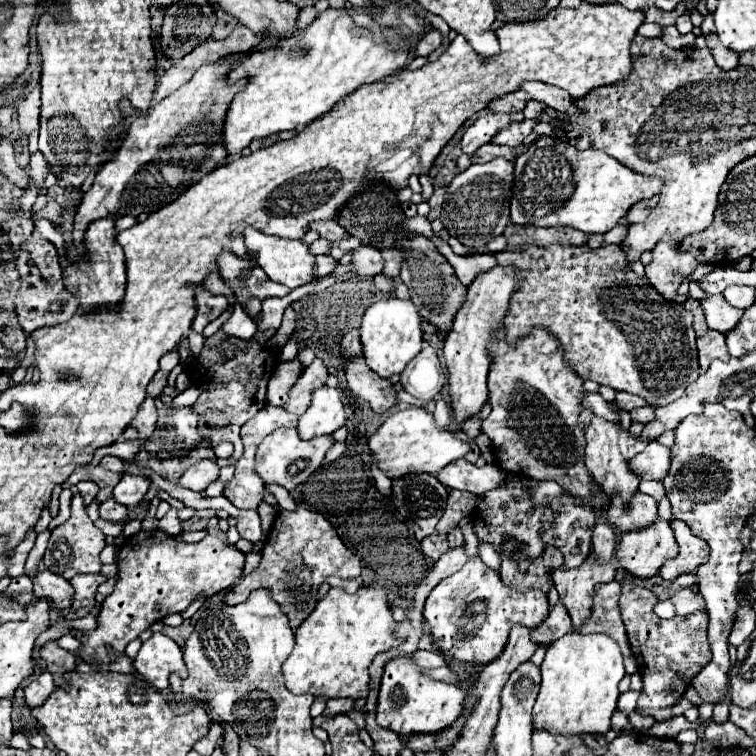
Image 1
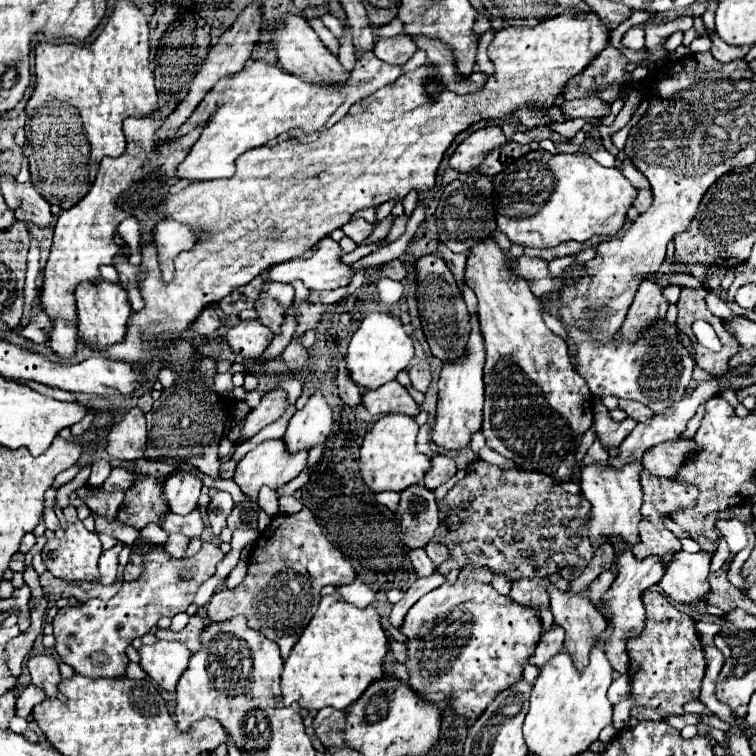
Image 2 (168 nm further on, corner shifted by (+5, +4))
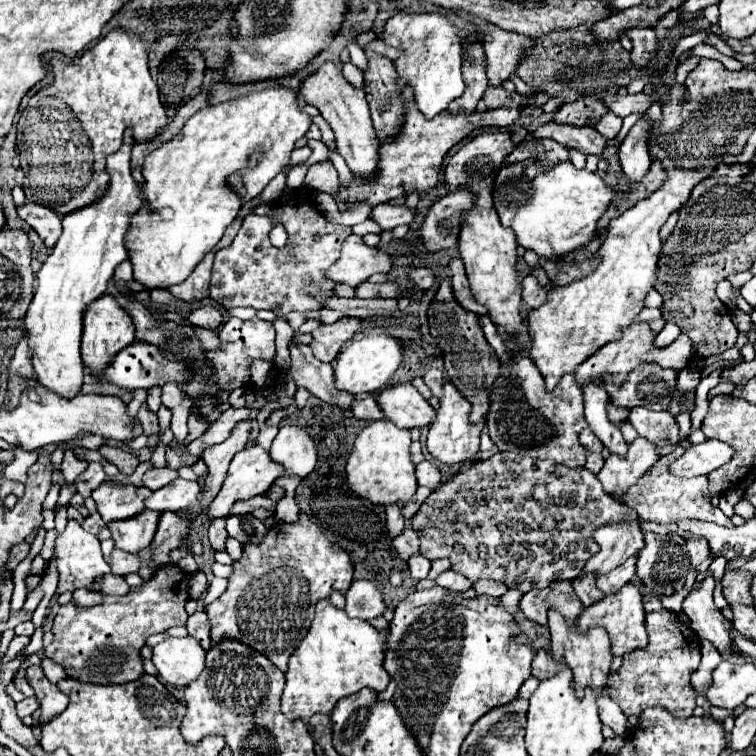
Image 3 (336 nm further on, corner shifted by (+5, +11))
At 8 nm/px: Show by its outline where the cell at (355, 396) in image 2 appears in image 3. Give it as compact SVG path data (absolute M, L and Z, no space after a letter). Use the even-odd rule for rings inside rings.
M355 396L353 404L351 404L351 412L353 412L355 418L365 420L365 422L369 422L369 420L381 420L383 418L383 414L379 412L379 406L377 406L375 398L371 398L371 396Z

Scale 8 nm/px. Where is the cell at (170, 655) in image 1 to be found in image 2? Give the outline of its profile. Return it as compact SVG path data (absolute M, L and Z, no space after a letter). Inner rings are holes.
M157 641L155 645L143 645L139 649L139 665L155 679L163 689L175 691L175 685L189 665L191 651L177 641Z

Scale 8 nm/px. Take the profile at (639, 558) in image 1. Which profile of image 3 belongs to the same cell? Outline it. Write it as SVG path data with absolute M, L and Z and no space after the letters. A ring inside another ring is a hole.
M635 582L625 584L613 594L605 594L601 602L591 604L581 612L577 618L577 624L587 630L593 626L603 626L609 634L611 640L611 654L613 656L623 656L627 652L633 652L635 648L643 648L647 644L647 632L645 632L645 612L643 612L643 602L641 602L641 592Z

